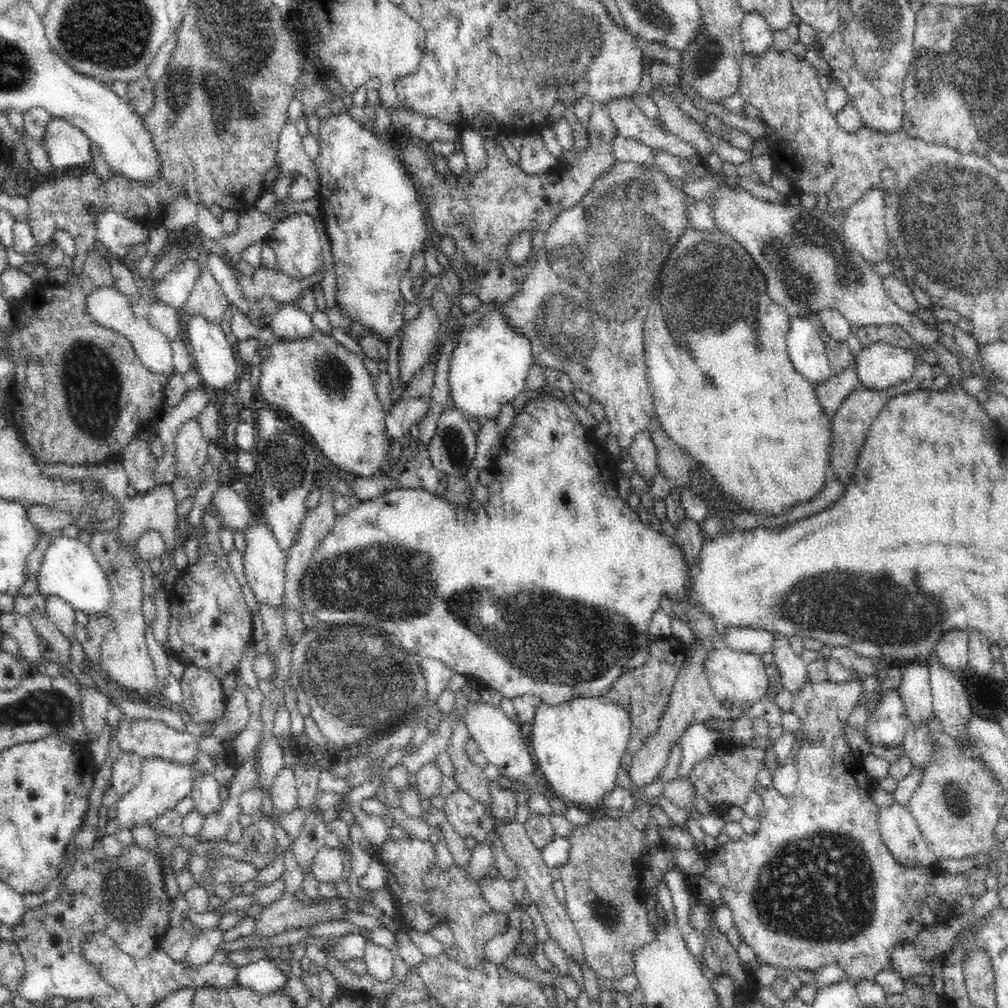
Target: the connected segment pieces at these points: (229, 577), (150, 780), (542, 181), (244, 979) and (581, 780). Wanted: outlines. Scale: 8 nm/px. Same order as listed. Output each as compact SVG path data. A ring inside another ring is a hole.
M208 504L203 512L201 525L205 528L205 535L197 537L200 540L199 559L181 571L170 590L166 590L170 620L168 639L163 647L168 657L172 655L182 663L189 662L211 670L222 681L235 673L245 648L252 644L254 624L240 583L222 550L220 532L224 527L212 504Z
M199 752L196 759L197 763L193 769L190 765L181 765L162 759L144 759L140 782L128 794L119 798L116 819L107 822L105 832L124 841L130 838L130 828L144 826L167 810L177 807L180 801L187 800L192 790L194 772L214 773L215 771L213 756Z
M592 105L587 129L590 141L588 154L576 155L571 166L560 174L548 172L531 175L524 172L518 164L510 161L504 146L494 139L484 140L484 168L476 172L466 168L462 174L451 171L440 174L435 169L432 158L416 142L402 144L402 165L421 195L420 202L424 206L427 228L432 237L439 239L441 236L450 236L456 244L456 253L454 258L449 259L449 266L454 266L460 277L460 292L464 295L474 294L483 303L507 303L522 290L524 281L537 263L537 252L544 246L546 233L555 218L563 210L582 202L584 196L594 188L595 182L615 163L612 145L619 134L606 105ZM522 231L532 232L533 251L524 266L516 267L506 259L506 246L514 234ZM468 264L478 272L476 282L468 278Z
M269 958L241 967L237 971L237 983L244 988L252 988L258 994L283 991L289 976L287 976Z
M607 696L573 698L560 704L540 703L535 710L532 722L532 757L538 770L544 774L550 791L568 804L580 806L602 806L604 797L617 786L616 775L621 768L622 756L631 736L630 715L624 707Z

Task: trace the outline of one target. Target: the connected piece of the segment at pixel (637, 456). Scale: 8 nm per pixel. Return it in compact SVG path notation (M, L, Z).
M645 431L636 434L630 443L628 452L635 470L648 484L652 482L652 477L660 472L660 465L658 465L658 451L652 441L651 432Z

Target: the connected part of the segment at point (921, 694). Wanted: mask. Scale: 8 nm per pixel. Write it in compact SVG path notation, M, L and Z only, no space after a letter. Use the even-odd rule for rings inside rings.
M921 658L888 659L885 662L885 668L887 669L888 666L901 669L902 681L898 684L896 691L902 697L909 721L913 724L920 724L930 714L934 714L929 668L925 660Z

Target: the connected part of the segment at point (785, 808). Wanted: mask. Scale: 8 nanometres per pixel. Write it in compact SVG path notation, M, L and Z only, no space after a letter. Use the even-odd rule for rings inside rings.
M832 681L808 683L801 693L793 698L791 712L801 719L802 727L799 731L794 732L794 736L799 735L794 742L801 743L799 750L795 756L795 765L797 768L798 782L794 794L782 794L775 786L769 786L772 790L766 790L766 804L764 804L763 815L758 832L753 835L744 833L740 839L728 841L721 847L717 847L711 853L706 853L706 868L702 871L703 877L720 887L722 904L728 903L732 913L734 913L734 927L738 931L741 943L746 943L750 947L754 947L756 955L761 964L773 964L781 971L792 971L794 969L816 971L826 965L838 965L849 976L853 983L861 980L874 981L874 976L880 970L887 969L890 964L891 953L900 944L912 944L916 936L924 929L924 927L938 924L938 922L947 921L948 919L958 916L955 914L956 904L965 895L978 898L987 890L985 879L994 872L992 867L982 866L968 871L968 874L948 874L943 875L935 866L926 867L924 865L904 866L892 856L890 849L882 840L878 826L878 810L879 806L874 803L871 793L874 791L872 778L868 776L867 771L863 770L862 758L850 749L850 745L846 743L844 737L844 726L847 724L850 712L856 708L856 700L860 696L859 682L839 682ZM819 734L823 738L815 745L809 744L809 735Z

